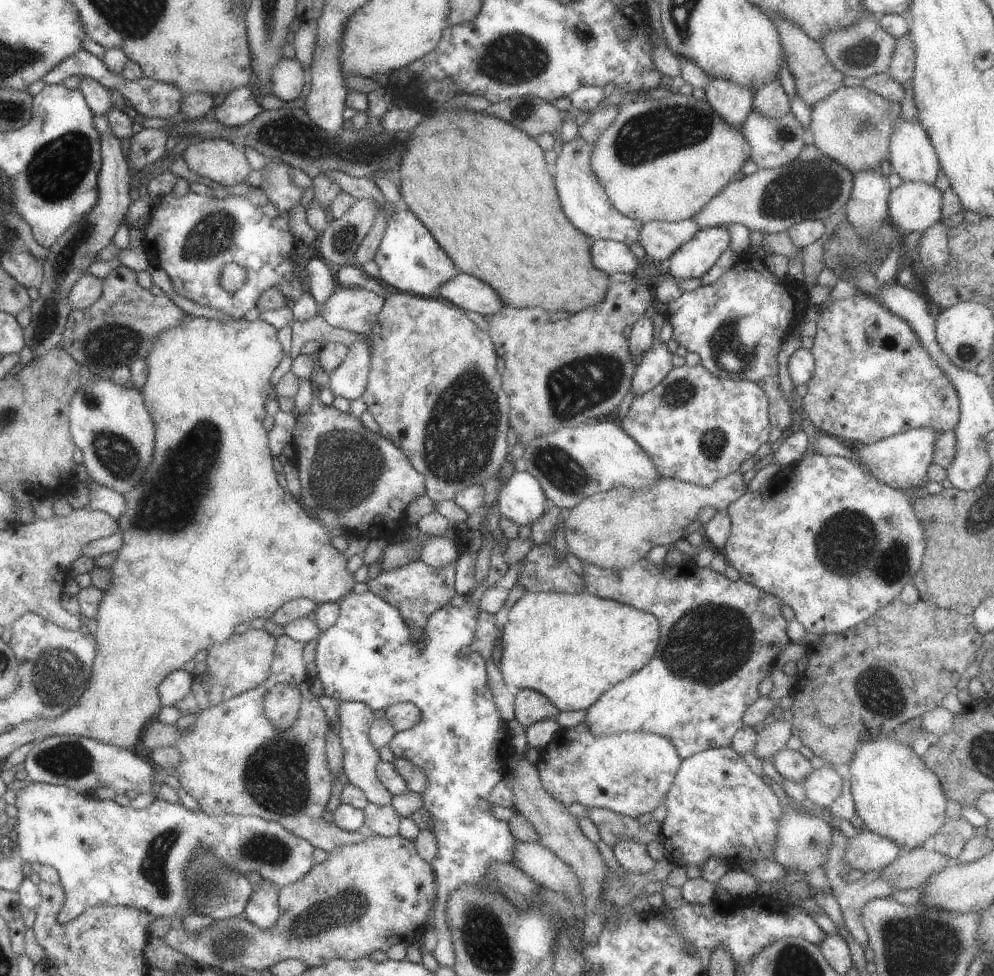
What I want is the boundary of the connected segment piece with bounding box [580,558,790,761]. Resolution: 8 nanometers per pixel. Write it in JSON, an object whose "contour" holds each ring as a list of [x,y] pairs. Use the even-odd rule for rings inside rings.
{"contour":[[[644,558],[621,570],[607,570],[581,564],[584,593],[616,601],[651,614],[658,623],[658,640],[651,660],[595,700],[585,712],[587,730],[593,736],[615,732],[639,731],[665,736],[675,746],[683,761],[707,749],[729,747],[731,738],[743,727],[741,716],[760,698],[759,682],[767,676],[780,652],[790,641],[785,634],[785,620],[779,600],[743,580],[731,582],[722,573],[707,567],[690,565],[667,578],[653,563]]]}

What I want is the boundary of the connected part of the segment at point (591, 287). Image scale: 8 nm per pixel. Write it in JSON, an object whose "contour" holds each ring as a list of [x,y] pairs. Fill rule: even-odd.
{"contour":[[[449,107],[423,117],[410,132],[397,170],[401,204],[425,226],[441,251],[447,252],[447,258],[459,273],[471,274],[487,282],[503,304],[515,308],[539,306],[547,312],[577,312],[603,298],[611,282],[605,272],[591,268],[587,260],[587,248],[593,238],[583,236],[565,220],[557,202],[550,168],[534,138],[499,118]],[[485,230],[489,236],[479,236]]]}

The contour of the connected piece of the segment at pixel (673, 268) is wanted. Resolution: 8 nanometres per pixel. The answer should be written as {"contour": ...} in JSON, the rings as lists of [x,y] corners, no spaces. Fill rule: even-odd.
{"contour":[[[725,225],[698,230],[667,258],[667,274],[674,280],[700,278],[730,246]]]}

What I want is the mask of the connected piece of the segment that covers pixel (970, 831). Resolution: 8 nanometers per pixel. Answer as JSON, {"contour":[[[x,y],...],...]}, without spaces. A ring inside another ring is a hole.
{"contour":[[[944,818],[941,828],[924,842],[921,847],[936,851],[955,861],[963,846],[974,836],[974,827],[962,818]]]}

